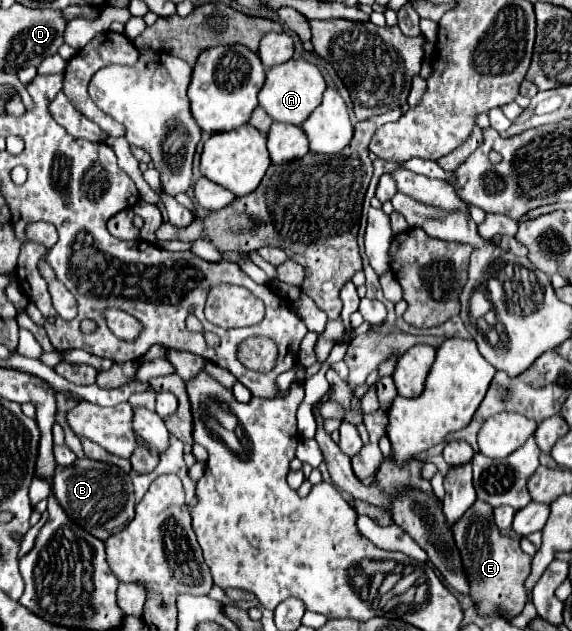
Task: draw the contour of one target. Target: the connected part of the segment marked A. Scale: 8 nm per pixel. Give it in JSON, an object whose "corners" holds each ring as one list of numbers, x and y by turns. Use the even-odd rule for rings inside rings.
{"corners":[[288,60,266,72,266,84,260,90,258,100,260,100,260,106,276,122,302,124,314,112,314,108,320,106,324,90,326,90,326,80,316,64,306,62,306,60]]}

